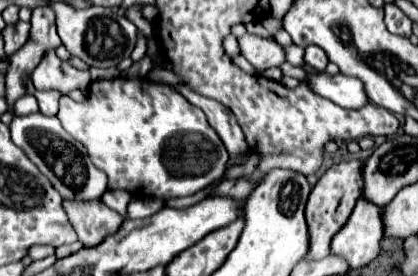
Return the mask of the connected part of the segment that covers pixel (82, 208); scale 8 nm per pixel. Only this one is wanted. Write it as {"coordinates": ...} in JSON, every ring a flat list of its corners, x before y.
{"coordinates":[[77,199,63,201,63,207,83,247,97,247,107,235,115,233,123,223,123,217,117,211,105,207,103,201,99,199,95,203,93,201,81,203]]}

